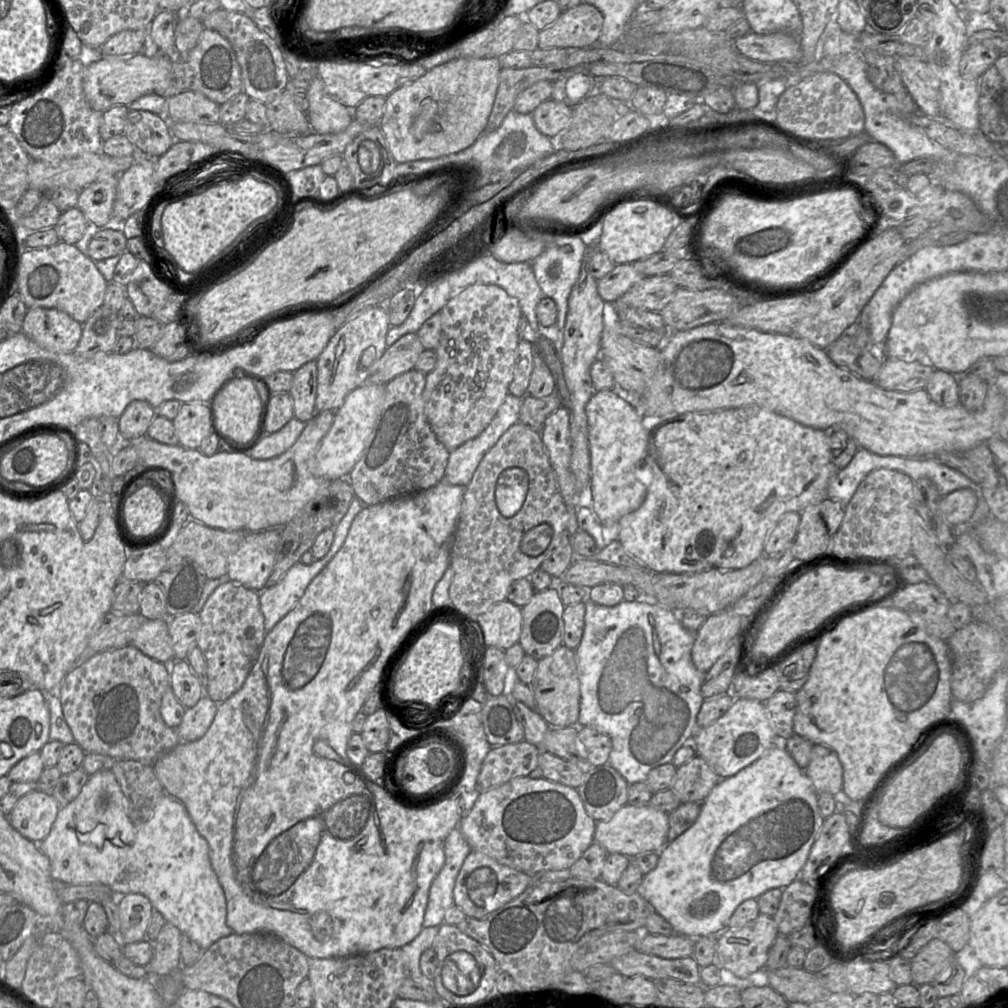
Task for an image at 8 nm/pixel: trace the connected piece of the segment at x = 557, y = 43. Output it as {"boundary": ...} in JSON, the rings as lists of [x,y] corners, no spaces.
{"boundary":[[[582,2],[561,12],[558,19],[539,32],[539,49],[589,48],[598,43],[604,16],[595,6]]]}

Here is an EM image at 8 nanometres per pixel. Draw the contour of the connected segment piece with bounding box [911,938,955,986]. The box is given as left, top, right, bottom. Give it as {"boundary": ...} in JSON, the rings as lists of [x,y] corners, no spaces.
{"boundary":[[[940,939],[928,942],[911,960],[913,984],[931,984],[944,964],[954,955],[952,949]]]}

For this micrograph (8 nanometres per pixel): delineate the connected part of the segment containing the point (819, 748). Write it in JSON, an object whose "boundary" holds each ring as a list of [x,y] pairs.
{"boundary":[[[813,745],[805,773],[817,793],[826,792],[835,797],[841,796],[843,768],[836,752],[828,745]]]}

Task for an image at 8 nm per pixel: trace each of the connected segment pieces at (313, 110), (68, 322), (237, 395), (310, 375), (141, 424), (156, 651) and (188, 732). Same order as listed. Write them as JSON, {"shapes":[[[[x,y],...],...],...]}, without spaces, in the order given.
{"shapes":[[[[319,76],[313,79],[308,88],[307,98],[309,107],[306,116],[311,131],[318,134],[339,133],[352,122],[352,110],[326,93],[324,83]]],[[[28,308],[22,332],[43,349],[73,353],[82,336],[82,325],[58,309]]],[[[245,375],[233,378],[214,402],[217,427],[238,442],[250,440],[255,432],[261,399],[254,380]]],[[[310,361],[293,373],[289,391],[293,400],[294,417],[304,423],[315,416],[317,395],[317,363]]],[[[132,401],[118,418],[121,442],[129,442],[132,439],[145,436],[156,415],[157,410],[148,402]]],[[[147,619],[137,630],[132,642],[143,654],[161,663],[174,658],[168,619]]],[[[204,695],[195,706],[186,709],[180,725],[176,728],[181,742],[193,742],[205,735],[213,722],[217,705]]]]}

